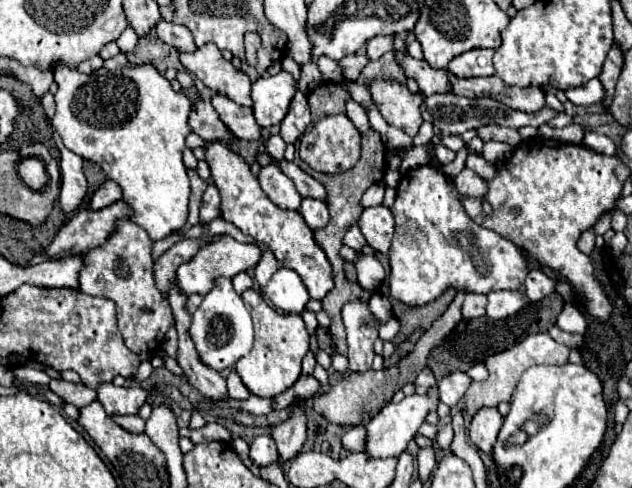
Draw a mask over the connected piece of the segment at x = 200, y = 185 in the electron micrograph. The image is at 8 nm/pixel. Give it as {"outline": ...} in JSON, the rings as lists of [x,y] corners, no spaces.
{"outline":[[[187,170],[187,176],[189,176],[189,180],[191,180],[189,216],[187,216],[187,220],[185,220],[183,228],[181,228],[177,234],[181,234],[181,232],[189,230],[193,224],[197,224],[197,222],[199,222],[199,204],[201,204],[201,196],[203,196],[203,192],[205,192],[205,188],[207,188],[207,182],[203,182],[203,180],[197,176],[197,172],[195,172],[195,170]]]}

